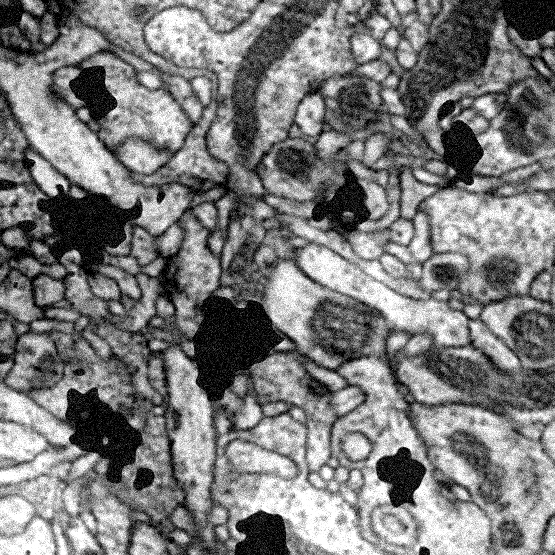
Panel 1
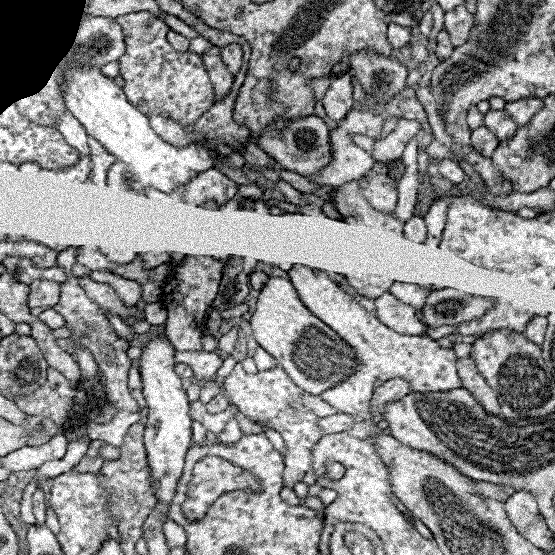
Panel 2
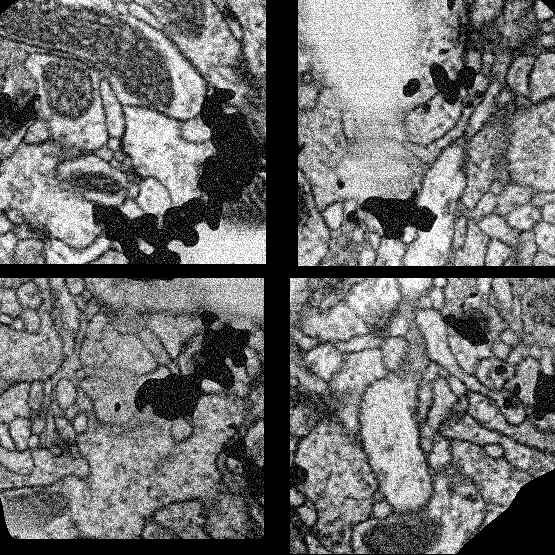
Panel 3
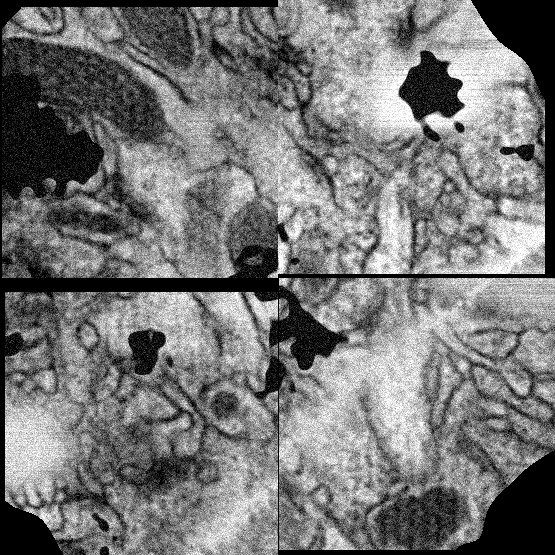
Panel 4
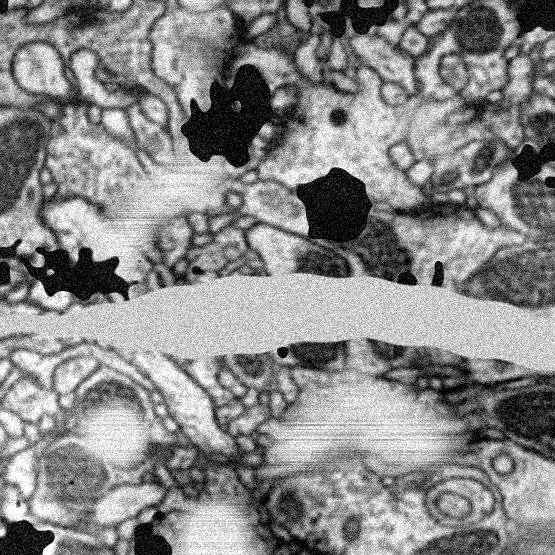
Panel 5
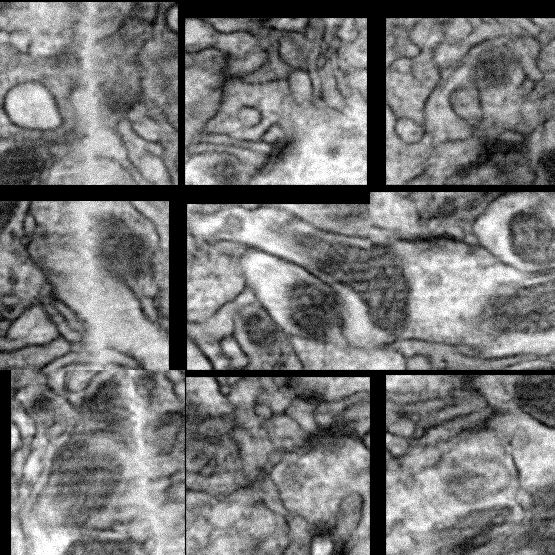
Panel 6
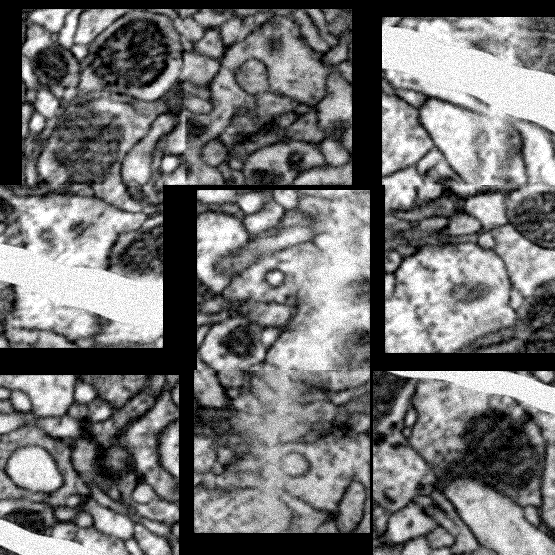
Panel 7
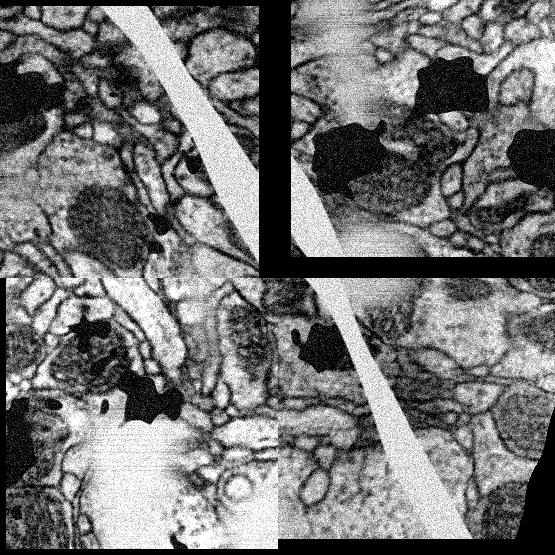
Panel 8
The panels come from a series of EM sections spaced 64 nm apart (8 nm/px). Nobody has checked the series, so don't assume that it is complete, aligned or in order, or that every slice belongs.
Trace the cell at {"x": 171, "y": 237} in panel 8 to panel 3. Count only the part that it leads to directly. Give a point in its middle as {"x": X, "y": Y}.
{"x": 368, "y": 306}

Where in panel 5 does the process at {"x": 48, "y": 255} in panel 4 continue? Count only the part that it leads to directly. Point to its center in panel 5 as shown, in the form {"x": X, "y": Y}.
{"x": 480, "y": 122}

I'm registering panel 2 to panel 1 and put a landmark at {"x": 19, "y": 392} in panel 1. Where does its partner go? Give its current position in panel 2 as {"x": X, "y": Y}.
{"x": 0, "y": 387}

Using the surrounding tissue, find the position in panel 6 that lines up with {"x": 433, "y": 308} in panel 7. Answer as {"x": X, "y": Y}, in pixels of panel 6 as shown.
{"x": 438, "y": 496}

